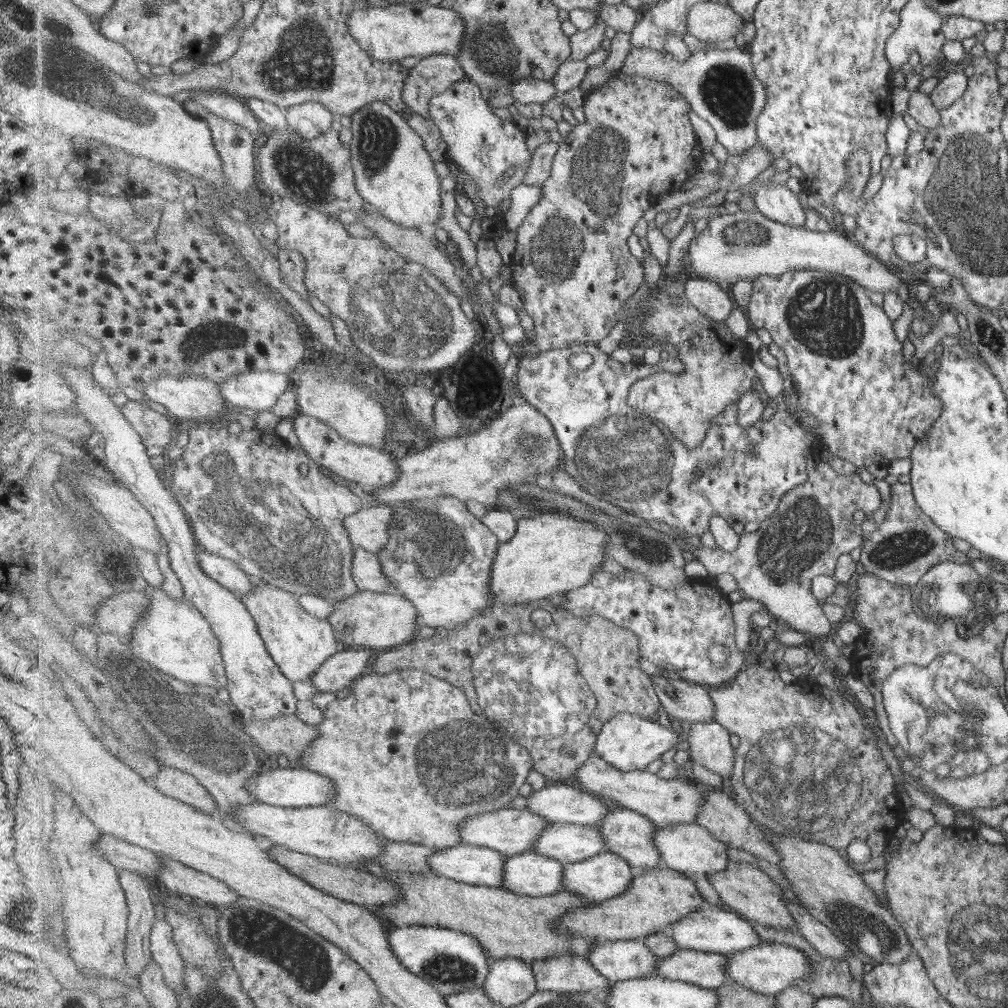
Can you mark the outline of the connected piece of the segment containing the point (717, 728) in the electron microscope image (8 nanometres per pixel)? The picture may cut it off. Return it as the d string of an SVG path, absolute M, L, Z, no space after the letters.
M717 721L688 724L687 741L690 760L723 778L734 776L736 750L731 746L730 730Z

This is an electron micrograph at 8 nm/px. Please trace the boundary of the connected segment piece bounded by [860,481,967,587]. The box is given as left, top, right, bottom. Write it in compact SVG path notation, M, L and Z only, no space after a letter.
M896 481L889 485L889 500L885 520L867 536L862 546L860 562L867 572L889 582L913 587L931 566L939 562L950 560L954 563L967 563L965 556L957 552L947 533L941 532L914 502L913 488L909 483Z

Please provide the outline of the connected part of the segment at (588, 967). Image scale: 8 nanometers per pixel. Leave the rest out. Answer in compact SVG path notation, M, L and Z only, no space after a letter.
M563 953L541 960L534 960L533 972L541 991L558 993L597 992L599 998L609 995L612 983L587 957L577 953Z

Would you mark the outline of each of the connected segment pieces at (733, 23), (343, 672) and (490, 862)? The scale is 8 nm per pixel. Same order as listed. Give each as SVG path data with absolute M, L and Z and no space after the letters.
M701 1L694 4L689 11L687 28L690 34L701 41L715 43L737 36L745 21L746 19L729 4Z
M359 646L344 648L329 658L311 682L319 693L336 693L345 690L363 674L371 670L373 647Z
M459 843L429 856L429 866L441 876L465 884L501 887L506 860L498 850Z

